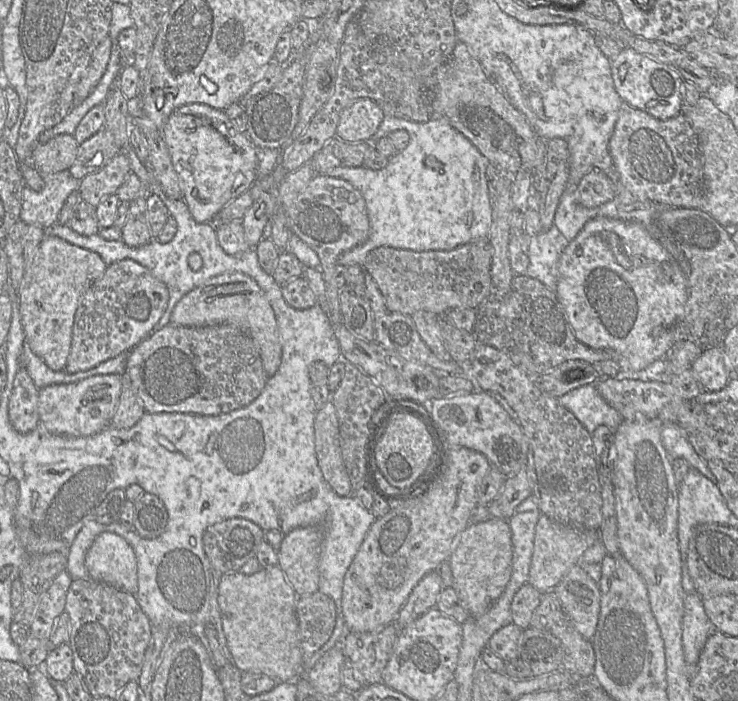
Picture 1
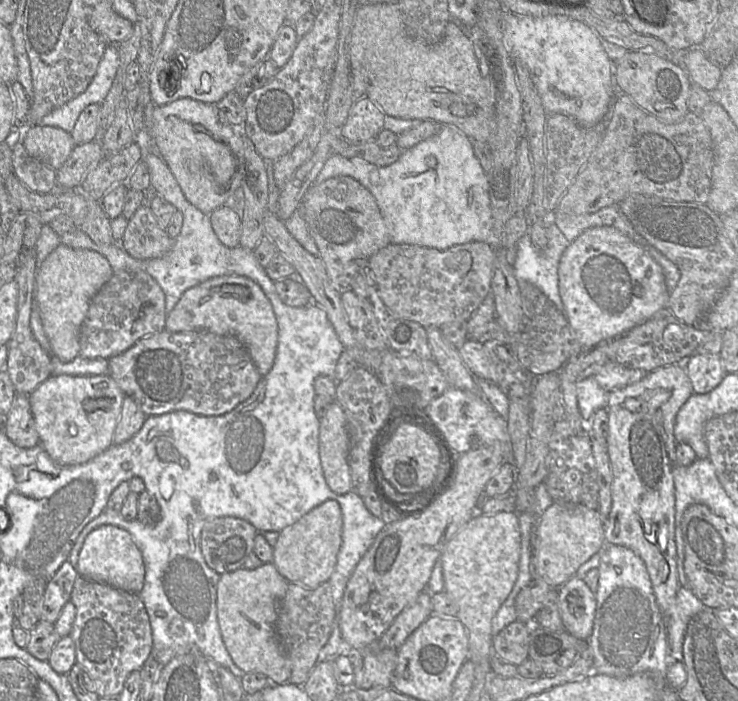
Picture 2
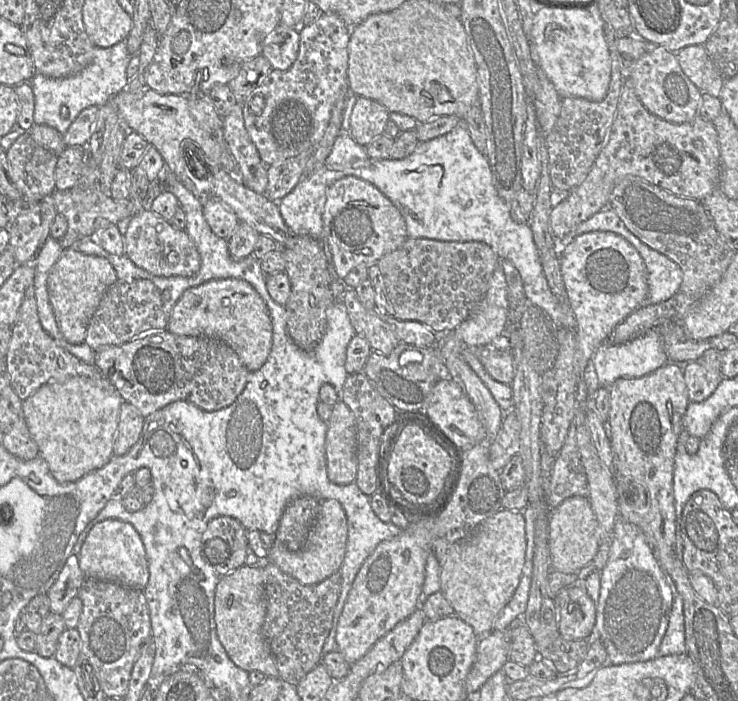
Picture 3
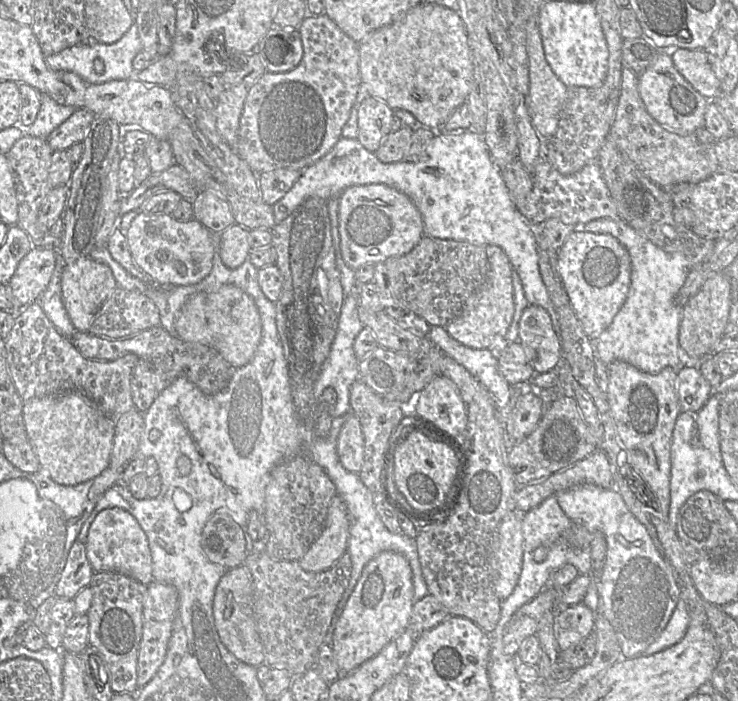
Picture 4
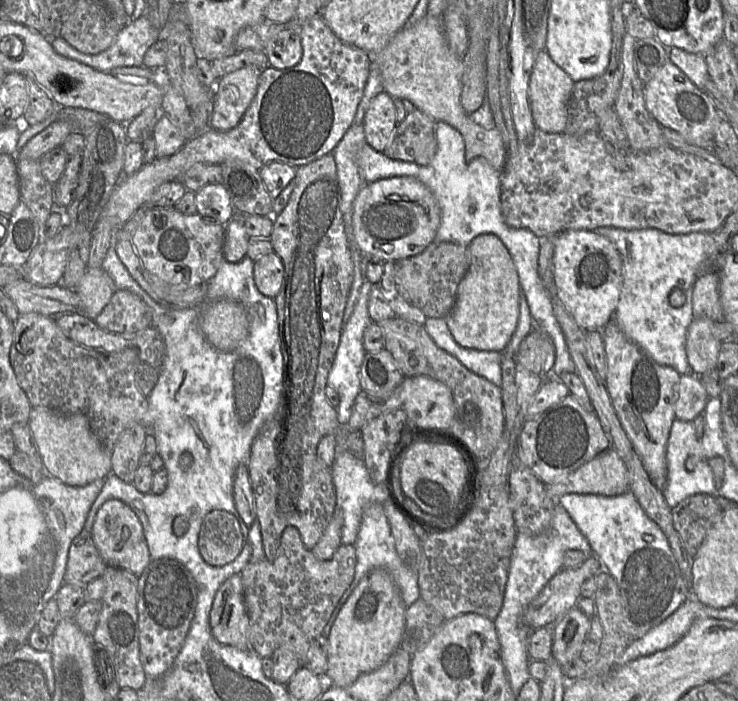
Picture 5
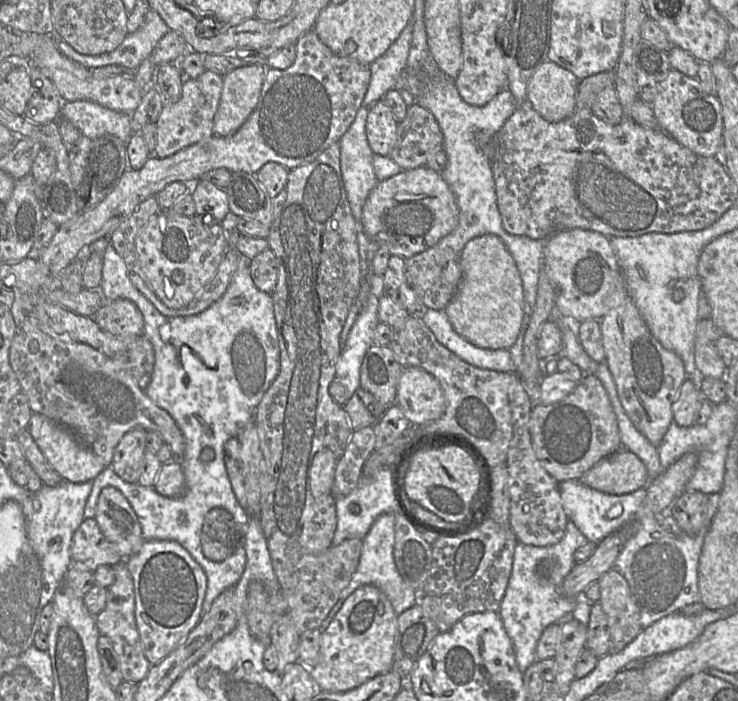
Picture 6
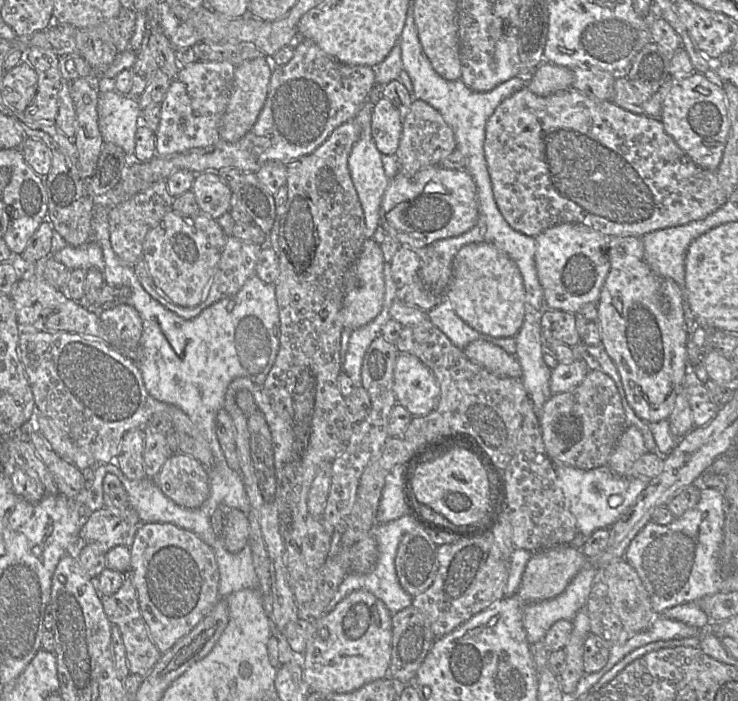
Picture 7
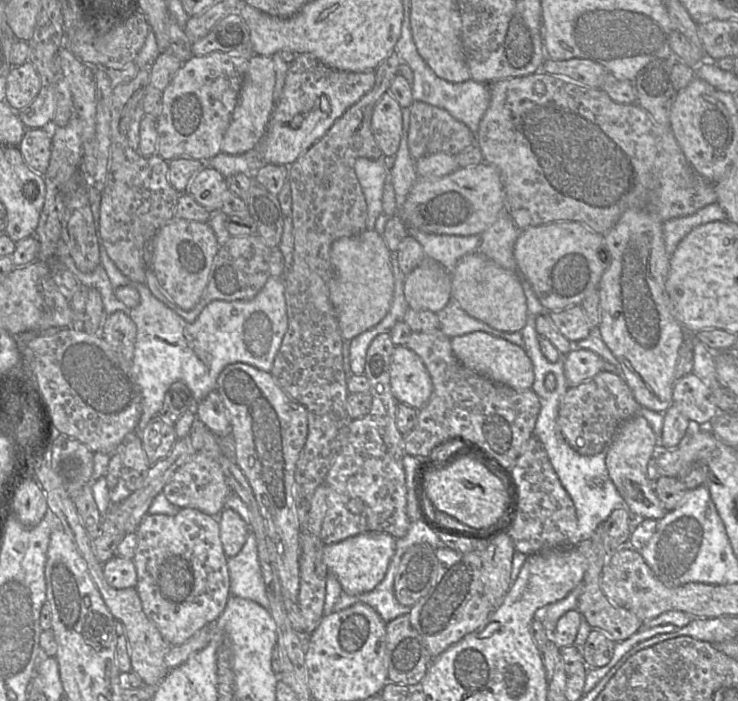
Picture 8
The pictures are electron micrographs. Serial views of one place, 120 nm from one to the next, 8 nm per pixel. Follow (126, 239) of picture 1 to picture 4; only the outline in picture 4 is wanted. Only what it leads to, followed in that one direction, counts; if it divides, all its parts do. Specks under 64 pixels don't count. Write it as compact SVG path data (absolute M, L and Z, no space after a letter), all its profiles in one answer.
M140 212L135 219L132 221L128 231L127 231L127 242L131 252L131 256L135 263L146 273L148 273L155 281L157 281L162 286L185 286L192 285L203 280L212 270L213 267L213 257L215 252L218 250L218 234L213 234L207 228L205 228L196 219L191 219L187 222L177 221L172 217L172 215L167 214L154 214Z

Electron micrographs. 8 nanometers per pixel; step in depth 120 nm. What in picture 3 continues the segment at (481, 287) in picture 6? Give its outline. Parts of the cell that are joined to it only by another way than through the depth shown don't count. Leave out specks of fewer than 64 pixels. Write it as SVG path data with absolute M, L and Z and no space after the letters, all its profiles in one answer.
M498 265L492 274L485 296L455 332L466 347L482 347L507 332L509 321L508 286L504 271Z

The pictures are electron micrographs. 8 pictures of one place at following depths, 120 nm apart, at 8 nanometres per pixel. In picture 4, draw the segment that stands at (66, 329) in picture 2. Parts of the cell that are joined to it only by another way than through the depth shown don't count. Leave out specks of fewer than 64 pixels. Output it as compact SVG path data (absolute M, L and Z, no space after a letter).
M81 257L72 264L65 265L61 279L62 300L77 331L89 331L95 315L116 288L116 280L109 266L96 262L90 257Z

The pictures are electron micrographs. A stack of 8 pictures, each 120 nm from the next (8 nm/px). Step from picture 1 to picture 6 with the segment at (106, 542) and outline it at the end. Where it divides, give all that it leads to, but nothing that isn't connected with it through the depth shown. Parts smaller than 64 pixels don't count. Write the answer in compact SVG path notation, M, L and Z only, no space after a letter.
M107 486L102 489L94 518L122 559L139 552L145 541L141 524L131 504L117 488Z

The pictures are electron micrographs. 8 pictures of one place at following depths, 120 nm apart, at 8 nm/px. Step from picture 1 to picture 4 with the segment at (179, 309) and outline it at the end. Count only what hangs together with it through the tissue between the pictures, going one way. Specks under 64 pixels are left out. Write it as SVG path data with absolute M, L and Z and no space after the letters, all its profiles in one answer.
M234 285L191 295L179 312L175 329L181 340L215 349L234 368L243 367L252 360L262 336L257 306L247 293Z

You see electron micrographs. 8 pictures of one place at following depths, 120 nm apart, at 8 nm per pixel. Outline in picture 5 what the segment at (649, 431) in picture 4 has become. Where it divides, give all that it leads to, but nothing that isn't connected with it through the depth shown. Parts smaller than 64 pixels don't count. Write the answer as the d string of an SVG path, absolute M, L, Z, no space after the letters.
M614 320L603 329L607 374L605 385L619 422L654 485L662 491L667 481L666 445L675 419L674 404L680 374L653 361L628 339Z

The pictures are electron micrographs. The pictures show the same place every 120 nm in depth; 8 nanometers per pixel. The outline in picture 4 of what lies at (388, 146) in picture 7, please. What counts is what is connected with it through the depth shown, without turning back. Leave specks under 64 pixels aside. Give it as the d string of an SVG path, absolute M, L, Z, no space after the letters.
M368 96L358 110L357 139L368 151L375 153L391 133L394 109L382 100Z

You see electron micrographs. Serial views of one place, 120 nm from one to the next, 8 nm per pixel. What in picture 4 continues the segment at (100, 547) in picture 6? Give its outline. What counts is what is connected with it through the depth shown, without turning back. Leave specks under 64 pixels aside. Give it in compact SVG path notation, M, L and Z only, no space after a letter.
M76 540L69 551L54 596L74 599L82 589L90 585L94 573L86 556L85 543Z

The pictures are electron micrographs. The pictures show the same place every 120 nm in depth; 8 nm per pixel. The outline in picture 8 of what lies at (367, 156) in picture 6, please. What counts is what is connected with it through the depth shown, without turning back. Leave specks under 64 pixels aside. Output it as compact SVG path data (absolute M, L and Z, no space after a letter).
M365 157L356 159L354 170L367 203L366 229L374 230L378 216L383 213L383 190L390 171L382 160Z

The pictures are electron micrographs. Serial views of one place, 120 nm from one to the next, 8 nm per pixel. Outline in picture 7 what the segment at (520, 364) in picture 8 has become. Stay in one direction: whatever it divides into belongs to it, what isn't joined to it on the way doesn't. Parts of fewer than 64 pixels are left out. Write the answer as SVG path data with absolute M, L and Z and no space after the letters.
M485 339L469 343L463 352L469 360L497 376L515 379L522 377L522 368L517 357Z

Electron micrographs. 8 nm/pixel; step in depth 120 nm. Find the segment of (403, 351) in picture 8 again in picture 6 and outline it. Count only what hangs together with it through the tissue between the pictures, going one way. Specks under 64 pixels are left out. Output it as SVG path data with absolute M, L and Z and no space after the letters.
M405 367L398 380L396 404L412 425L422 425L443 415L446 400L433 375L422 368Z

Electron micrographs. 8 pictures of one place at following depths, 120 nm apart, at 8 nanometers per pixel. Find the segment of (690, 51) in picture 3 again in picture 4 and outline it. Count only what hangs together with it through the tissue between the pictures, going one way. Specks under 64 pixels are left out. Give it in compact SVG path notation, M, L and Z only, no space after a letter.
M677 48L671 57L679 73L705 98L715 99L721 92L704 49Z

